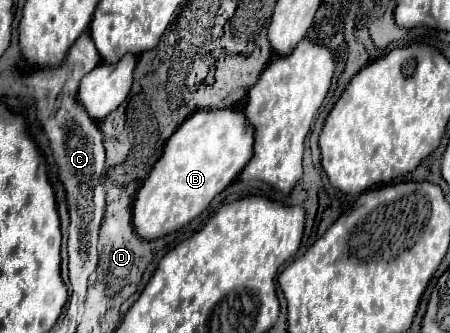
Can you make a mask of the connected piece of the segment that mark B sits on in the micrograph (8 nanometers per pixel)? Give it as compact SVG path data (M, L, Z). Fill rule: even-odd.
M203 109L191 113L181 127L167 139L163 147L163 155L153 165L151 173L147 175L145 183L139 187L135 201L133 201L133 227L139 237L143 239L159 239L163 235L169 235L183 225L187 225L191 219L195 219L203 209L209 207L215 195L219 195L247 165L247 159L251 159L253 151L253 137L255 129L251 123L247 123L243 111L239 109Z

